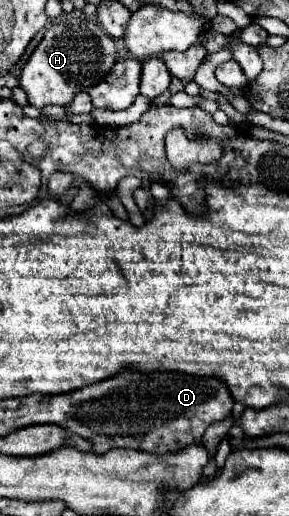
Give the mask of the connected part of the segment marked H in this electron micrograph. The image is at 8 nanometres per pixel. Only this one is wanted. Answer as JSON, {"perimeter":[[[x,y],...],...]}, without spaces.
{"perimeter":[[[65,17],[45,31],[41,43],[19,73],[19,87],[27,93],[29,105],[37,109],[45,105],[69,105],[75,93],[99,83],[115,61],[115,43],[103,33],[99,23]]]}

